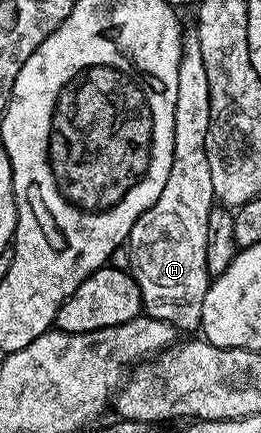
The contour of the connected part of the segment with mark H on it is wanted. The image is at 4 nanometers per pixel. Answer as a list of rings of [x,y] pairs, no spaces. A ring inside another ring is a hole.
[[[194,33],[183,36],[184,48],[178,65],[178,105],[174,109],[174,153],[170,165],[170,177],[154,201],[154,205],[130,229],[126,240],[128,267],[140,290],[142,311],[158,321],[169,323],[177,332],[196,331],[202,321],[202,301],[210,276],[206,269],[206,225],[208,215],[214,206],[214,196],[210,185],[210,161],[206,157],[206,133],[210,129],[210,85],[206,81],[206,65],[202,61],[202,49]]]

